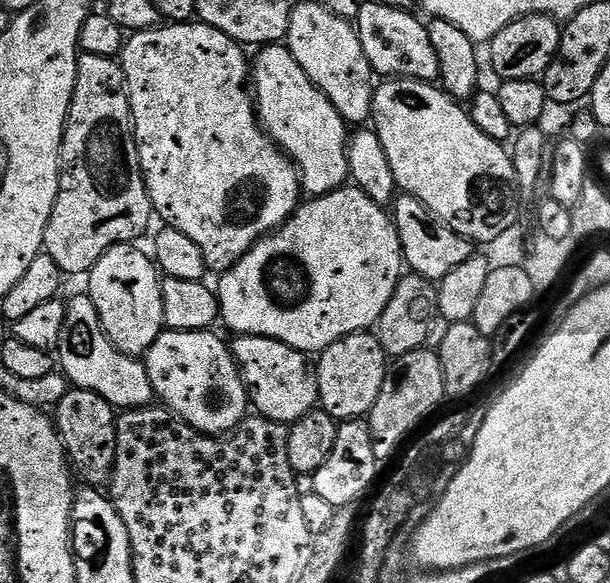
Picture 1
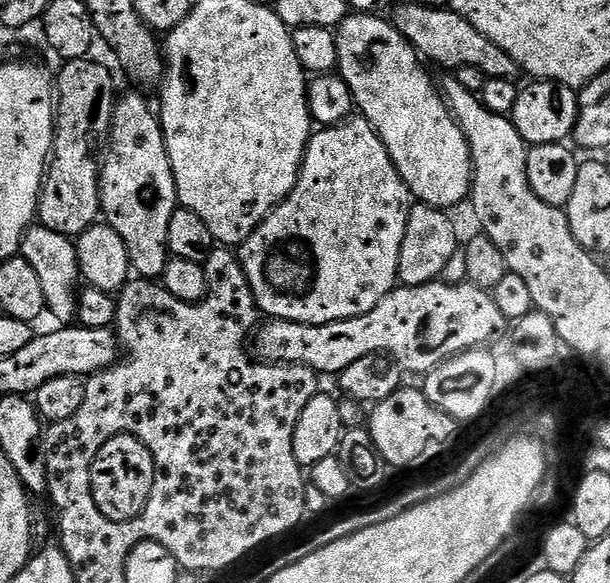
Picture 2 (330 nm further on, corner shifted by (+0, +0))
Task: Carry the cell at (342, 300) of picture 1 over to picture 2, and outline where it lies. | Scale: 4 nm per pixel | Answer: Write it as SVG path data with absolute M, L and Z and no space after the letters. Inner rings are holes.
M349 118L341 120L339 124L324 126L308 141L308 148L304 151L304 161L300 167L300 177L292 187L292 192L281 204L277 204L261 222L258 227L248 235L239 249L240 265L246 270L248 285L252 287L252 293L256 299L256 307L265 317L273 320L289 320L299 324L333 324L339 320L349 320L365 316L382 298L392 293L397 287L400 271L398 270L398 258L402 250L402 238L406 234L408 214L414 207L414 197L409 192L406 182L398 174L382 138L372 131L372 123L363 118Z

